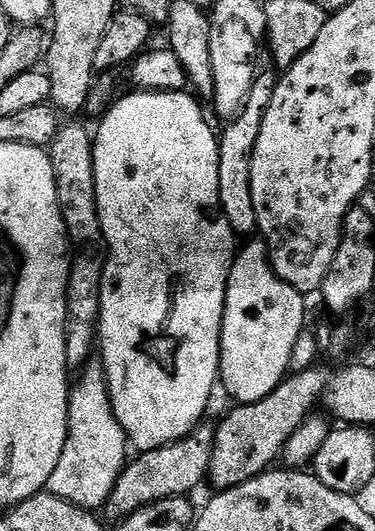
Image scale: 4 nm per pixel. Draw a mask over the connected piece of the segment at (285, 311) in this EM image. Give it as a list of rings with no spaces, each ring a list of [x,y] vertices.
[[[255,238],[244,244],[247,245],[244,248],[242,245],[236,251],[235,261],[231,263],[229,270],[219,347],[219,379],[222,391],[224,388],[235,402],[249,406],[273,392],[288,375],[293,358],[293,346],[297,346],[297,338],[305,330],[303,319],[307,316],[307,308],[303,305],[304,293],[289,286],[273,270],[266,243],[262,239]]]

